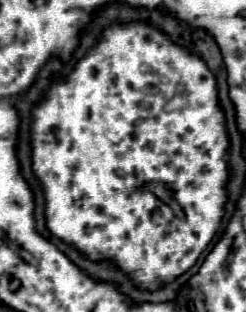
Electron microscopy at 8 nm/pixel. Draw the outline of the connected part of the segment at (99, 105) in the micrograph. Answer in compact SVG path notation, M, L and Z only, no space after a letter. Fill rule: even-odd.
M128 23L128 25L112 25L104 31L102 41L88 51L88 55L76 65L76 69L68 75L64 83L50 85L46 99L40 101L32 111L32 169L44 185L46 193L46 221L48 229L62 241L74 245L90 259L112 259L120 269L124 269L138 287L154 291L162 283L168 283L182 275L190 265L196 263L204 247L216 235L220 217L224 215L226 203L226 161L224 153L228 151L228 137L224 129L224 115L218 107L216 97L216 79L206 67L206 63L190 53L184 47L176 47L168 41L166 35L156 31L146 23ZM178 93L186 93L186 107L180 111L164 111L164 105ZM156 196L173 207L156 207Z

